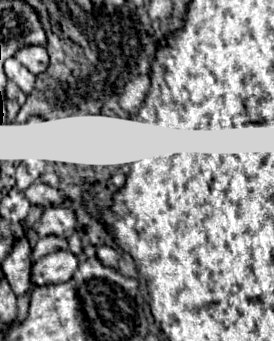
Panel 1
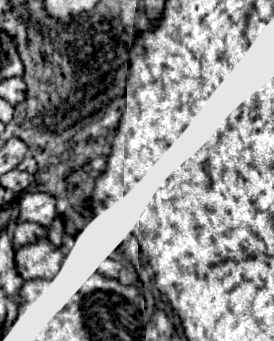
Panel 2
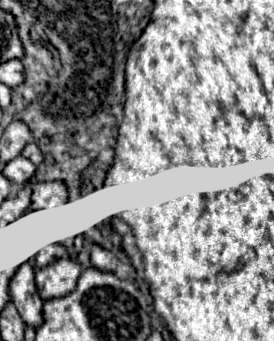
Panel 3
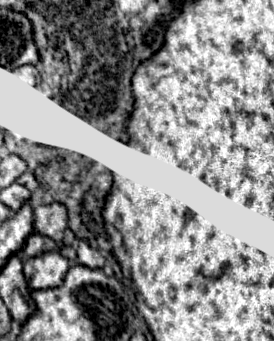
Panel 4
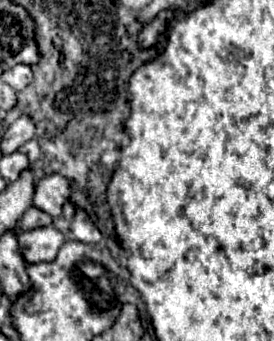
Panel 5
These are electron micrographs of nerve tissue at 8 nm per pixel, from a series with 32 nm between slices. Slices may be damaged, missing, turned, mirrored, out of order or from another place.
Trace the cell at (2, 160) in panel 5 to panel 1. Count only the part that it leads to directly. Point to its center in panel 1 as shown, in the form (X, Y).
(45, 196)

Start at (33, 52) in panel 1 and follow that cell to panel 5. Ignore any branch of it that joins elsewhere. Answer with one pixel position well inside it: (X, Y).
(18, 78)

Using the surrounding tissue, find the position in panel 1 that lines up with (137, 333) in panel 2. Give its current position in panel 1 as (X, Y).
(132, 324)

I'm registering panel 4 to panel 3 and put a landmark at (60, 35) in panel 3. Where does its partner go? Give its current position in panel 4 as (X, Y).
(67, 37)

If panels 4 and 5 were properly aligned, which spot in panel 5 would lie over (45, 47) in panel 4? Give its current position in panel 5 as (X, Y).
(40, 44)

